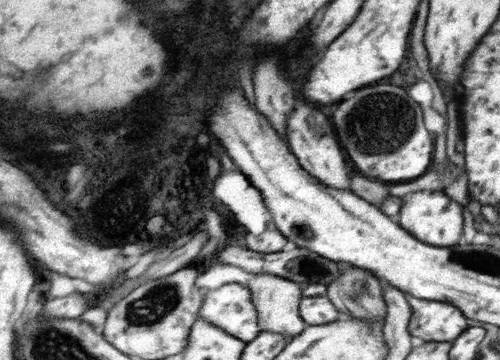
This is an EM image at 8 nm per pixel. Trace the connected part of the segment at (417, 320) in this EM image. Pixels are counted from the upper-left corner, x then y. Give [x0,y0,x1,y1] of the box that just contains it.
[407,294,466,342]

